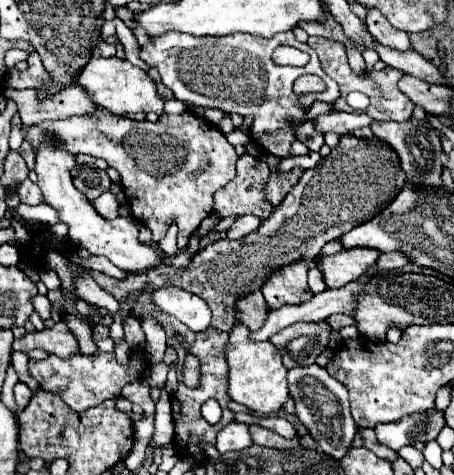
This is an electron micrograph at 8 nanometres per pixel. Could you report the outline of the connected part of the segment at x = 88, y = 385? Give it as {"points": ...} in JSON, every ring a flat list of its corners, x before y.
{"points":[[78,350,70,358,48,356,46,360,30,360,28,362,28,370,38,380,40,388,46,392,60,394,62,402,66,402,74,412,84,412,88,408,98,406,104,400,118,398,126,384,144,378,146,368,148,368,148,362,142,352,132,352,128,356,126,364,118,364,114,352,102,352,102,350,96,350,90,356,84,356]]}

